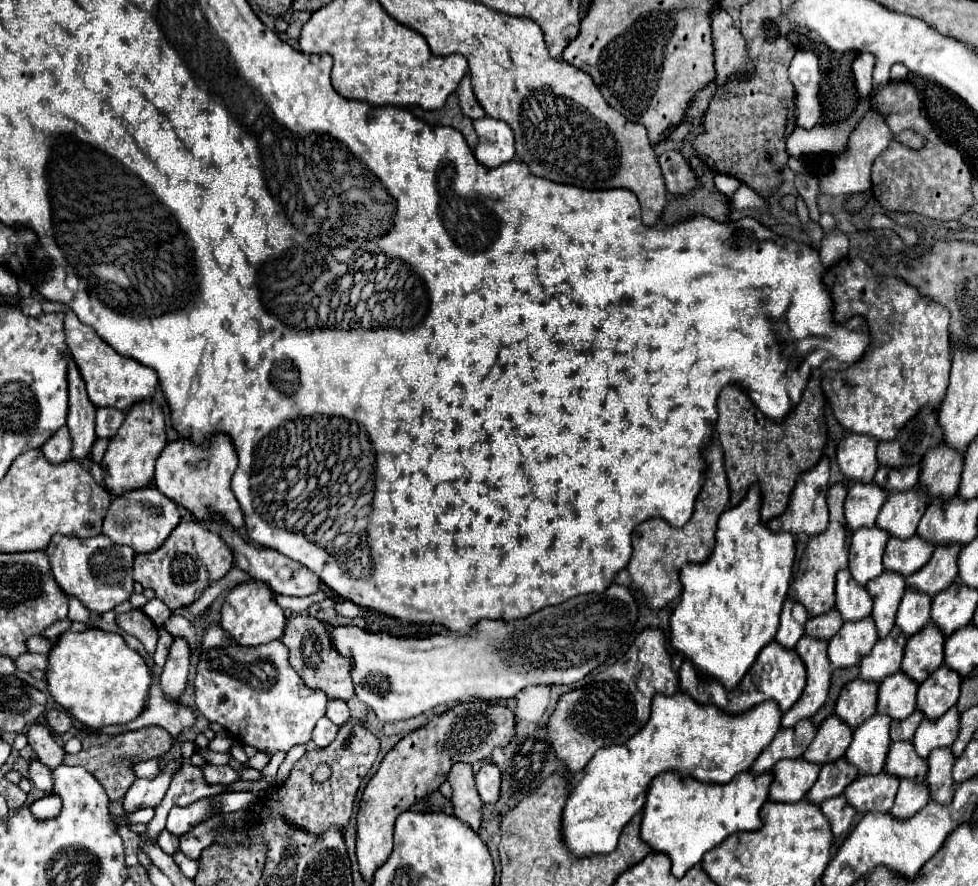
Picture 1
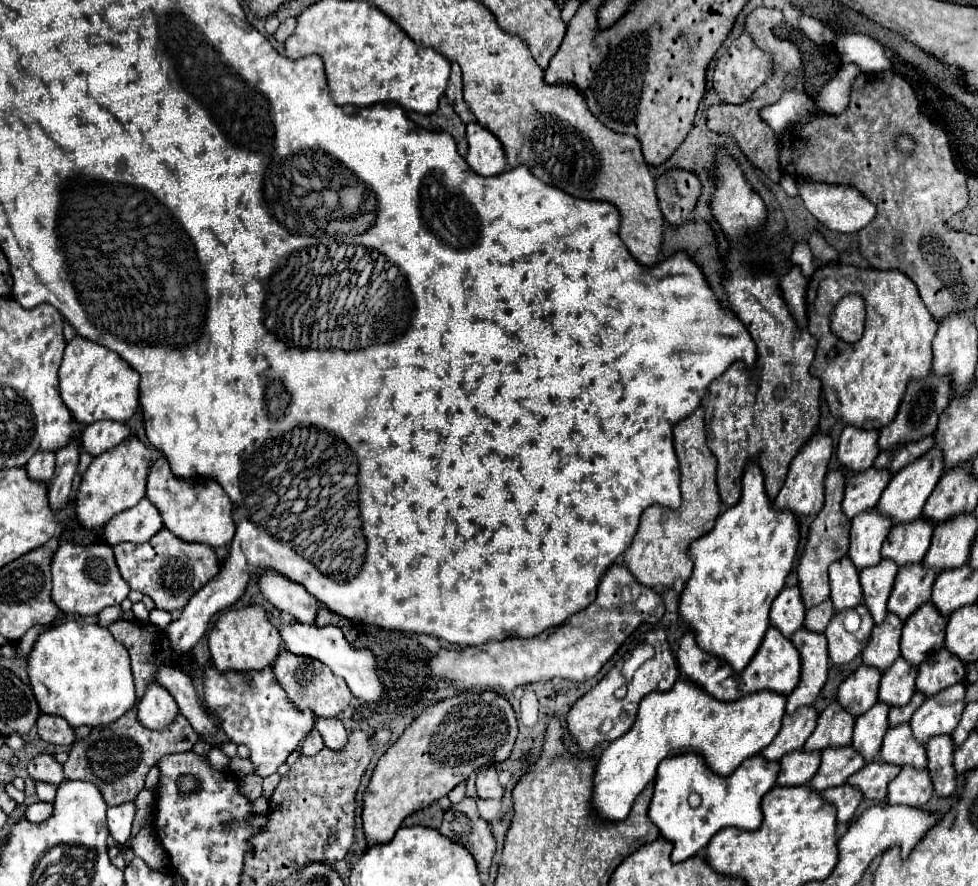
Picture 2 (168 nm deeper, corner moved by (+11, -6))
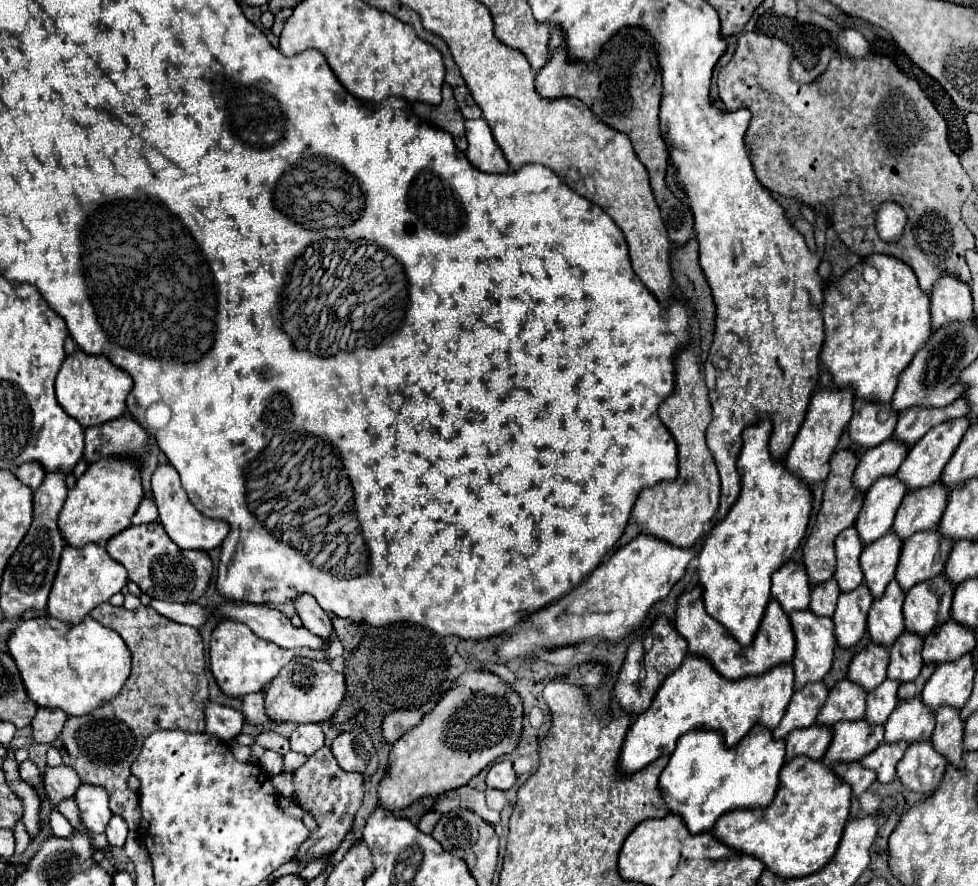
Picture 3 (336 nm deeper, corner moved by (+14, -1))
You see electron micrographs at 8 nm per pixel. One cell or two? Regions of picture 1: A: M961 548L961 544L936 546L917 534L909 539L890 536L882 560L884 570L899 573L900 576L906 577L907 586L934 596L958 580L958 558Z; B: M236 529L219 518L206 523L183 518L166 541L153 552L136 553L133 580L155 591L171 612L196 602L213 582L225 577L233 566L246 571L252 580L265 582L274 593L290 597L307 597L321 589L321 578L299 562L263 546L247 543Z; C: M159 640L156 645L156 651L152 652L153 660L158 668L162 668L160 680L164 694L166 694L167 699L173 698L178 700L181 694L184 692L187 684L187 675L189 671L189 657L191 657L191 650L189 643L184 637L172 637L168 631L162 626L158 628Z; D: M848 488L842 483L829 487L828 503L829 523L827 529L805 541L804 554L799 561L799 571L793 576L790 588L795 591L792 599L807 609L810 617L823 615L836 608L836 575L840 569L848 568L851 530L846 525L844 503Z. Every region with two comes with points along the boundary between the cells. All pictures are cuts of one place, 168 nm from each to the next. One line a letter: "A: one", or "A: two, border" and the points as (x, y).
A: two, border (936, 546), (928, 560), (906, 577)
B: two, border (206, 522), (206, 525), (215, 531), (231, 549), (234, 565)
C: two, border (174, 638), (168, 653), (162, 668)
D: one

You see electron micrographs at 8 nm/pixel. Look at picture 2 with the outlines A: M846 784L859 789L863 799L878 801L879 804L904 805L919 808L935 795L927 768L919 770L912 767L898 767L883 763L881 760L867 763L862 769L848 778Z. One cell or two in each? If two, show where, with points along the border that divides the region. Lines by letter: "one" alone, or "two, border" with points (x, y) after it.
A: two, border (901, 767), (897, 775), (887, 785), (886, 802)

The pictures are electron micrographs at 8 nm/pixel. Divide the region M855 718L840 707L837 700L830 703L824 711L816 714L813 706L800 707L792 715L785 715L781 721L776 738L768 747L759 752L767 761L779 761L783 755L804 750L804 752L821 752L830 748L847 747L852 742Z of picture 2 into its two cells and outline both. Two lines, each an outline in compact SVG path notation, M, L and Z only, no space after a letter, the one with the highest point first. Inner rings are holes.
M837 700L819 713L816 727L803 747L804 752L821 752L847 747L852 742L855 718L840 707Z
M813 706L800 707L792 715L785 715L776 738L759 752L761 757L767 761L779 761L783 755L803 750L806 740L816 727L818 716Z

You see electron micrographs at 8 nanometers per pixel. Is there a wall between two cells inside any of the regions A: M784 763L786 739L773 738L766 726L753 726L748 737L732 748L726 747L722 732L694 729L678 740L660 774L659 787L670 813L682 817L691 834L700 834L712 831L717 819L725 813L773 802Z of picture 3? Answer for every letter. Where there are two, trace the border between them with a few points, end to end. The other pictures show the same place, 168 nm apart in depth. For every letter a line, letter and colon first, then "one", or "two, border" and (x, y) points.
A: one

